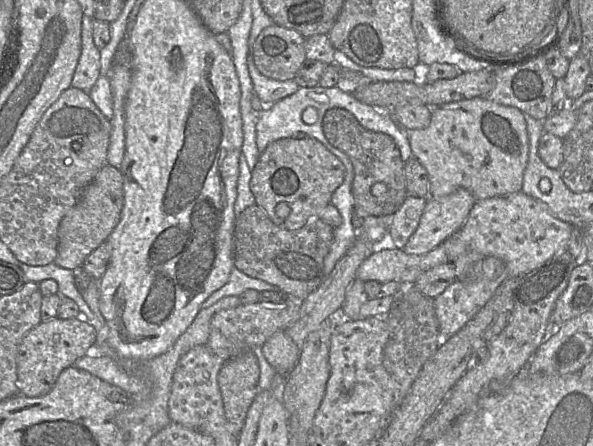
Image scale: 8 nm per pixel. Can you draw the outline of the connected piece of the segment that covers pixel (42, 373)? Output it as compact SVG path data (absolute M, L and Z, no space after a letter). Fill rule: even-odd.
M58 317L48 322L40 322L23 337L17 353L17 387L21 395L41 397L54 386L60 373L74 365L86 355L86 351L96 341L97 332L82 317L60 319Z

